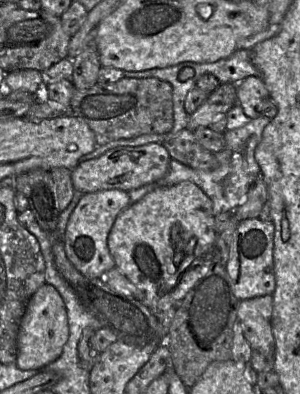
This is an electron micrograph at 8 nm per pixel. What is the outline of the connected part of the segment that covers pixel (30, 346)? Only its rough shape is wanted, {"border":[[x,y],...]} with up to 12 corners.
{"border":[[44,283],[29,299],[16,365],[42,369],[69,337],[67,311]]}

